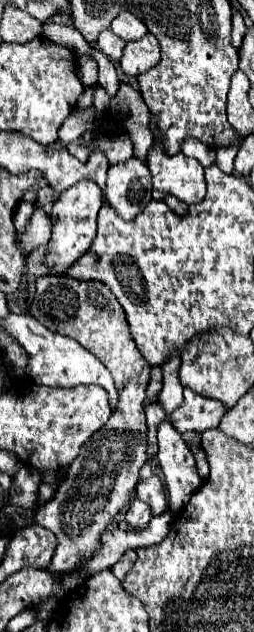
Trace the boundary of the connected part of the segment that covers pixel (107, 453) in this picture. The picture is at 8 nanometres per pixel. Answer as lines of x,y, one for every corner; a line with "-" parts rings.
43,275
37,279
37,293
35,301
31,303
31,315
41,321
51,331
57,331
61,335
73,337
79,341
87,351
91,351
113,375
115,387
119,391
119,407
115,407
113,415
105,423
103,429
99,429
79,451
79,455
69,465
67,477
59,483
55,489
55,495
33,509
33,521
57,537
57,549
53,555
53,561
49,565
49,571
53,573
81,573
83,561
93,557
93,553
101,547
101,535
107,531
107,525
113,521
113,517
129,505
131,495
135,493
135,485
139,481
139,469
147,461
147,423
145,423
145,387
149,383
149,369
151,365
143,359
139,349
135,347
135,341
129,333
129,325
125,319
125,311
115,299
115,295
109,291
107,285
101,281
79,281
71,279
67,275

